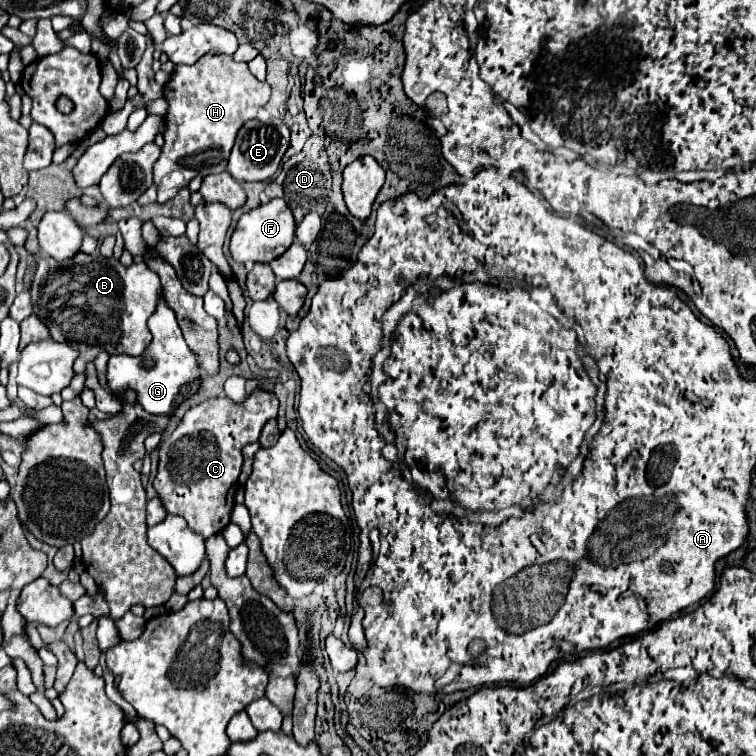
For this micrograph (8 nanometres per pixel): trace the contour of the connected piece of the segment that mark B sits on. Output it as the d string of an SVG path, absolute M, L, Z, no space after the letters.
M77 253L73 259L67 259L63 263L51 257L43 257L37 259L37 273L29 291L35 315L47 325L51 339L67 343L79 351L79 357L73 367L75 373L85 371L85 365L93 361L101 351L107 351L111 355L121 355L121 353L141 355L151 343L151 331L147 327L147 319L155 313L159 305L161 283L159 275L153 273L145 263L133 263L129 267L123 267L113 257L107 259L101 255L85 255L85 253Z

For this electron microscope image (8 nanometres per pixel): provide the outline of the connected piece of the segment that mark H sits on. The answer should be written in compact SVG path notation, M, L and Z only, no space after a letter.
M204 55L195 65L177 65L165 85L169 111L165 115L165 145L155 163L157 203L173 199L197 175L205 177L225 171L237 131L257 115L257 109L269 101L269 95L269 83L257 81L247 63L237 63L229 55Z

